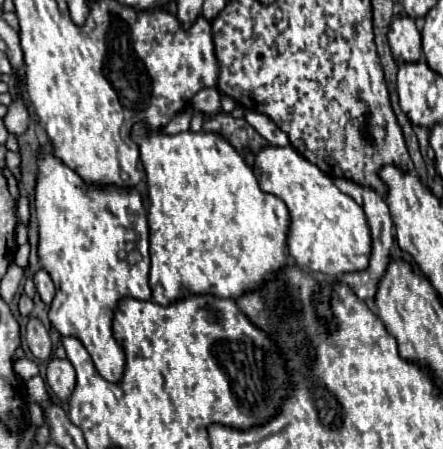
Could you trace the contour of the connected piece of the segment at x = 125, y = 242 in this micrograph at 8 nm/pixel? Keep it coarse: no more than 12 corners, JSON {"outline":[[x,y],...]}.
{"outline":[[39,152],[49,320],[121,382],[123,298],[151,300],[147,208]]}

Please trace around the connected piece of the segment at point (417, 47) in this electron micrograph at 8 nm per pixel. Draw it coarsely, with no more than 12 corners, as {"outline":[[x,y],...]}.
{"outline":[[393,18],[387,38],[401,62],[421,58],[415,18]]}

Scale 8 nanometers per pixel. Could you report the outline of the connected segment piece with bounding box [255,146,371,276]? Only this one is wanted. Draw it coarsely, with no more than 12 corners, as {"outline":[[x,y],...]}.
{"outline":[[293,146],[255,156],[261,190],[291,214],[293,262],[367,270],[363,208]]}

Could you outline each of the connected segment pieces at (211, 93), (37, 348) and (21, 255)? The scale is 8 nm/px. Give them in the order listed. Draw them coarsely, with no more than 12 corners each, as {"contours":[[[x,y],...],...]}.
{"contours":[[[205,88],[195,94],[197,112],[219,112],[219,92]],[[39,318],[27,324],[29,350],[47,360],[51,338]],[[17,228],[15,264],[27,268],[29,242],[25,228]]]}

